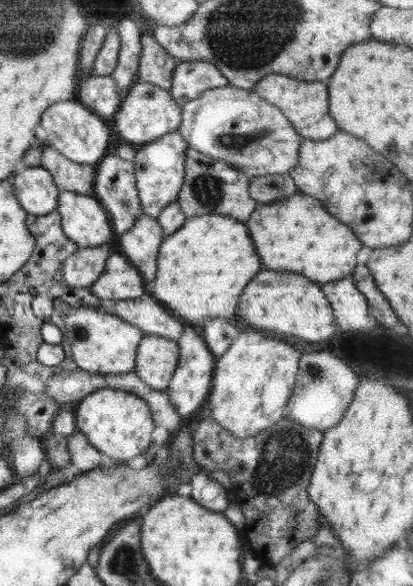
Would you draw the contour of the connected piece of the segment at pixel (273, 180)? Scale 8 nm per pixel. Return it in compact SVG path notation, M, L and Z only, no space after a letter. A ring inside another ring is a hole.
M268 174L251 177L249 180L249 194L260 204L270 204L297 192L296 184L289 174Z

